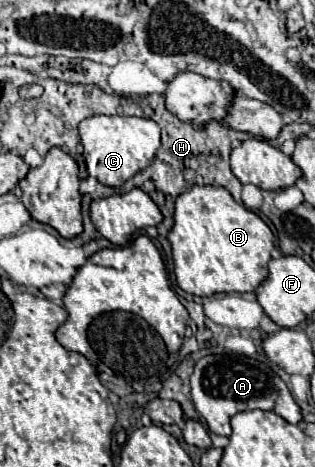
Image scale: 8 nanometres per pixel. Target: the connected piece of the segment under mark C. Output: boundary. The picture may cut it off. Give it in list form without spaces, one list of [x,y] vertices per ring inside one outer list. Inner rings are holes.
[[[89,116],[79,124],[81,144],[85,148],[87,172],[105,186],[121,186],[125,180],[147,168],[161,146],[157,122],[131,116]]]

